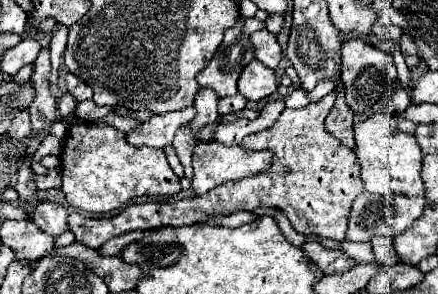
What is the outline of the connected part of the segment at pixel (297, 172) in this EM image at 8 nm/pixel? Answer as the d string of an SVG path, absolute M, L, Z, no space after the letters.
M328 93L316 103L310 103L302 109L286 109L274 127L264 129L260 133L252 133L242 139L244 149L272 149L274 161L272 167L264 173L242 181L228 181L202 197L192 199L172 199L166 203L138 203L122 209L122 213L110 219L88 219L80 213L68 215L68 229L74 233L76 241L98 249L112 237L124 235L136 229L156 229L156 227L182 227L194 225L196 221L204 221L212 215L226 215L234 211L254 211L258 207L276 207L280 209L292 223L298 233L304 235L320 235L334 241L346 239L348 217L352 201L364 191L364 183L360 179L360 167L356 163L356 155L350 147L340 143L334 135L330 135L324 127L324 119L330 113L336 101L336 93Z

